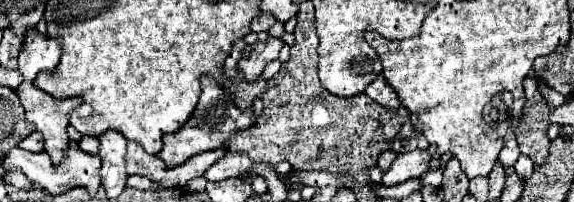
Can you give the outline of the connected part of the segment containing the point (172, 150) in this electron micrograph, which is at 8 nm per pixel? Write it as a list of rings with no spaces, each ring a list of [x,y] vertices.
[[[203,77],[201,79],[201,87],[203,87],[203,93],[201,93],[201,99],[199,99],[199,105],[193,113],[193,117],[183,125],[181,131],[177,133],[167,133],[163,137],[163,149],[159,153],[159,157],[169,165],[169,167],[175,167],[175,165],[181,165],[185,161],[189,161],[193,155],[199,155],[199,153],[205,153],[205,151],[213,151],[221,145],[227,143],[227,139],[239,131],[237,127],[237,121],[241,115],[245,113],[251,113],[251,111],[241,111],[237,109],[231,101],[229,101],[229,95],[217,85],[213,83],[213,79],[209,77]]]

